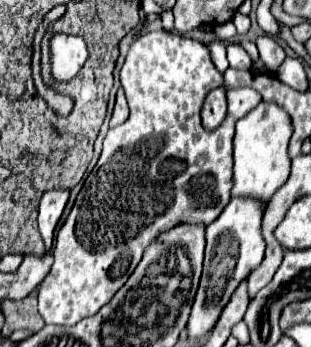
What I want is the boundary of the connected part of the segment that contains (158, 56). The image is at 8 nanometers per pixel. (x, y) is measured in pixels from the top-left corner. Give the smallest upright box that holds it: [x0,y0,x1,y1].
[38,31,262,325]

